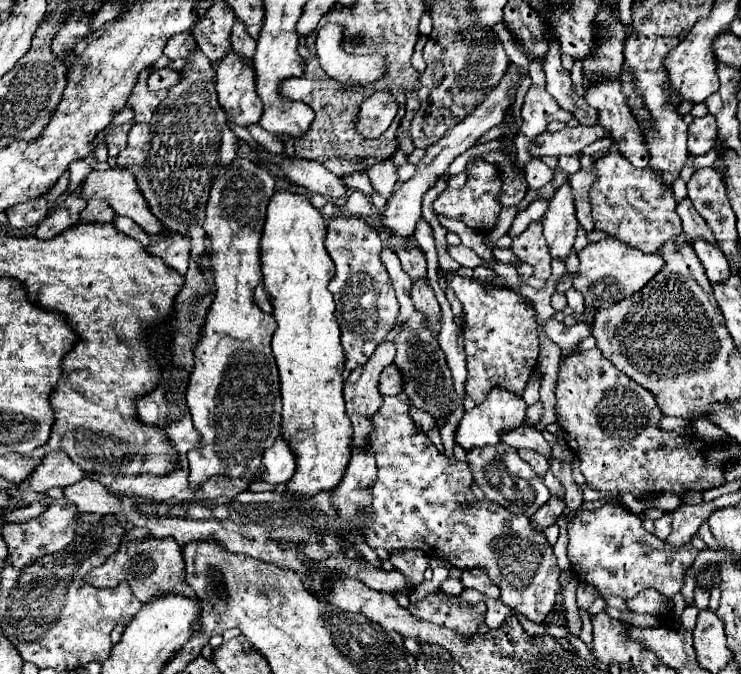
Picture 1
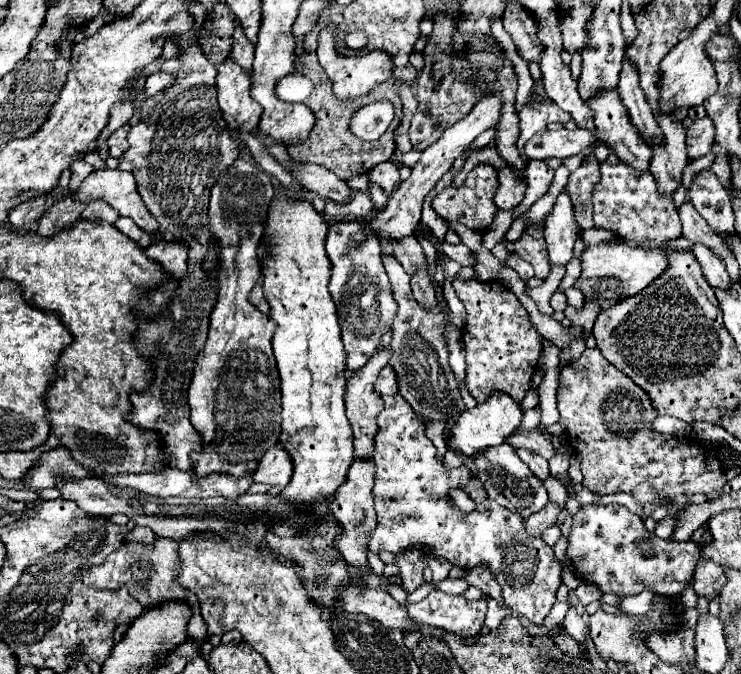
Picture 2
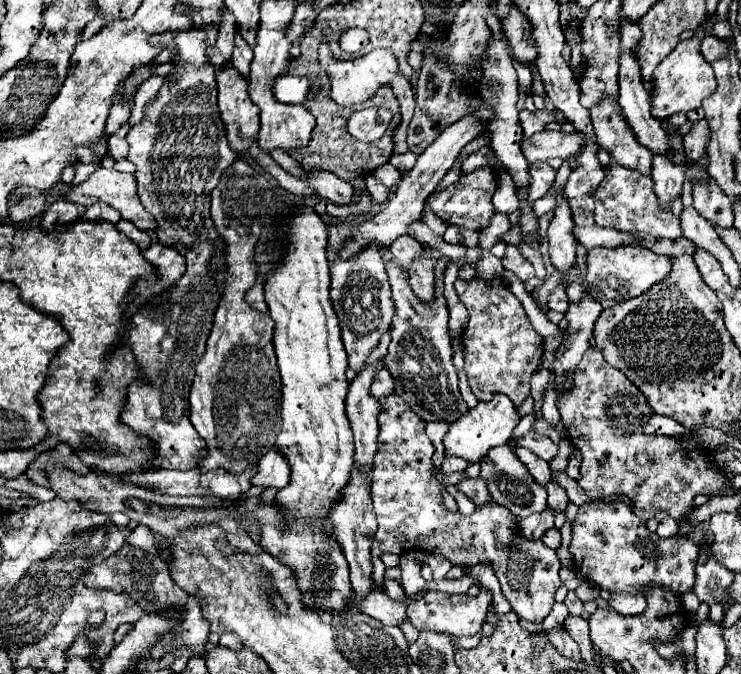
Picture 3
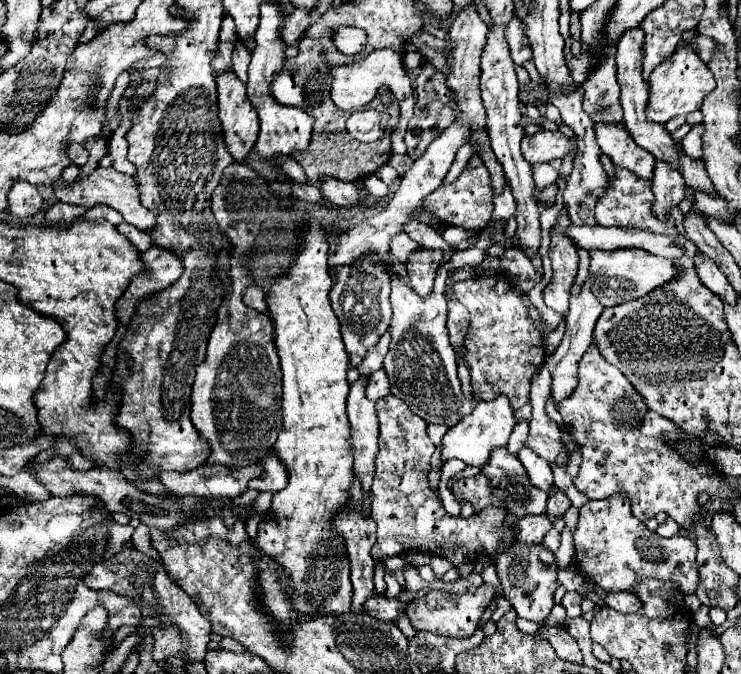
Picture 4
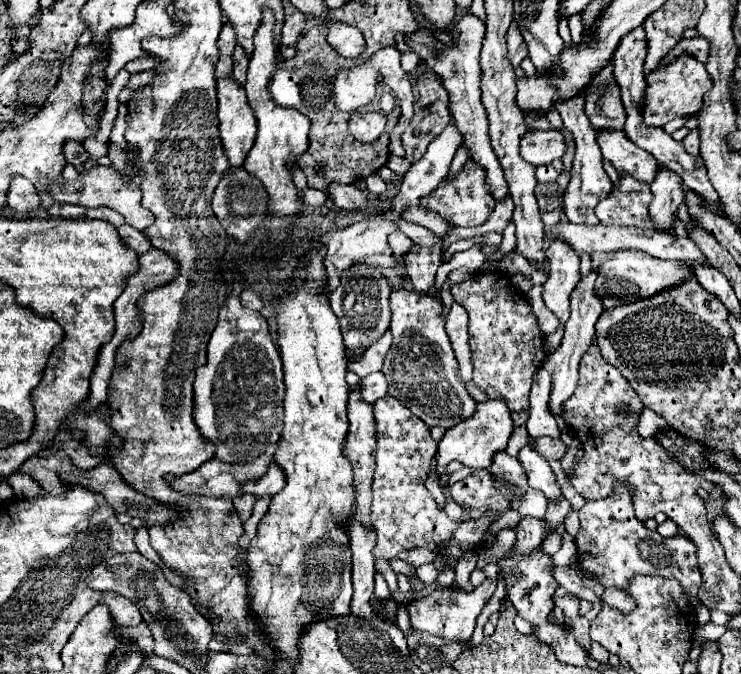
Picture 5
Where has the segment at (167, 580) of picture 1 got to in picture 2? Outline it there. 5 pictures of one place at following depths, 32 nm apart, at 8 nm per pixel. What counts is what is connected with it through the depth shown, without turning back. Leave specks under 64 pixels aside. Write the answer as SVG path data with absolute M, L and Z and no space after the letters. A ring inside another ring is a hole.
M158 538L154 548L144 548L140 544L122 544L120 550L112 552L100 566L92 566L84 574L84 584L90 588L108 588L116 590L120 586L126 586L130 596L142 604L144 610L150 610L158 604L164 604L168 600L186 600L192 608L192 616L188 622L188 636L186 640L192 642L202 642L206 640L206 624L200 616L200 606L194 596L194 592L184 590L176 582L176 570L178 570L178 552L176 552L176 542L168 538Z

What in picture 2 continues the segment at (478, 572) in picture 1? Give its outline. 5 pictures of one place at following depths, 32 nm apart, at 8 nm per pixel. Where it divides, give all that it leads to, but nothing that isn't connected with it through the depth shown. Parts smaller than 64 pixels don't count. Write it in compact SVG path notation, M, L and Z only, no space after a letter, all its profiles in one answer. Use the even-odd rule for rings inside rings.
M474 566L472 570L466 570L464 578L470 582L470 586L476 586L476 588L480 588L482 592L490 594L502 608L508 608L508 606L504 604L500 584L496 582L496 578L492 576L492 572L490 572L488 566Z

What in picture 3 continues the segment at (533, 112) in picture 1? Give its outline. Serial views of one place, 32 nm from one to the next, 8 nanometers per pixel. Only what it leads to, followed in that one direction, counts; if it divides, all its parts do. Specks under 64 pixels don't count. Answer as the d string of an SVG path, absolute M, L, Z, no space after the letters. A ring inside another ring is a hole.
M528 110L520 112L520 122L522 122L522 130L524 130L524 138L530 138L532 134L544 130L544 126L548 122L564 122L562 114L558 118L552 118L552 114L548 110L538 112L538 114L530 114Z

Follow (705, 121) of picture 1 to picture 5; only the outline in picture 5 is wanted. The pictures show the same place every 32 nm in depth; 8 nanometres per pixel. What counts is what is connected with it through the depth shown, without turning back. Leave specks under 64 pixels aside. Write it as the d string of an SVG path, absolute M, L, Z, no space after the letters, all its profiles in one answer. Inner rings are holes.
M692 130L692 132L688 132L688 136L684 138L684 148L686 148L686 152L688 154L692 154L692 156L698 156L700 154L700 132L698 130Z

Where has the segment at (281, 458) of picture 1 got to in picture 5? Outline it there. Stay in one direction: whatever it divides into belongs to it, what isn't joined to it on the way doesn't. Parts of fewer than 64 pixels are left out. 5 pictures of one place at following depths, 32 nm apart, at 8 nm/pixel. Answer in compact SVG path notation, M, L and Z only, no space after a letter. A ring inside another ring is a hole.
M272 462L270 468L268 468L268 472L266 472L260 480L244 484L242 494L252 494L256 500L258 500L258 498L264 498L264 496L272 498L272 496L276 496L276 494L284 488L284 484L286 484L286 482L284 482L282 470Z

